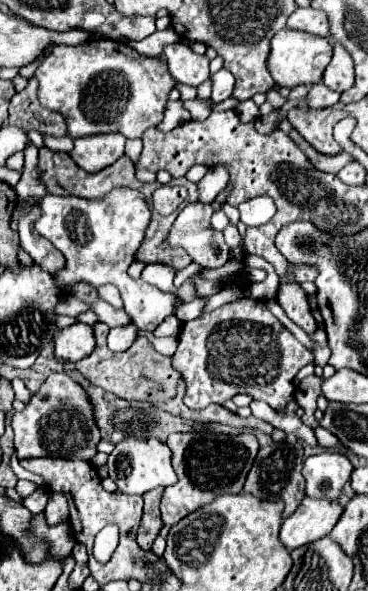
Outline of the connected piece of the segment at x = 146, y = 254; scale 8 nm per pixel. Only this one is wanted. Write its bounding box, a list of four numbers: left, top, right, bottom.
[136,212,192,270]

